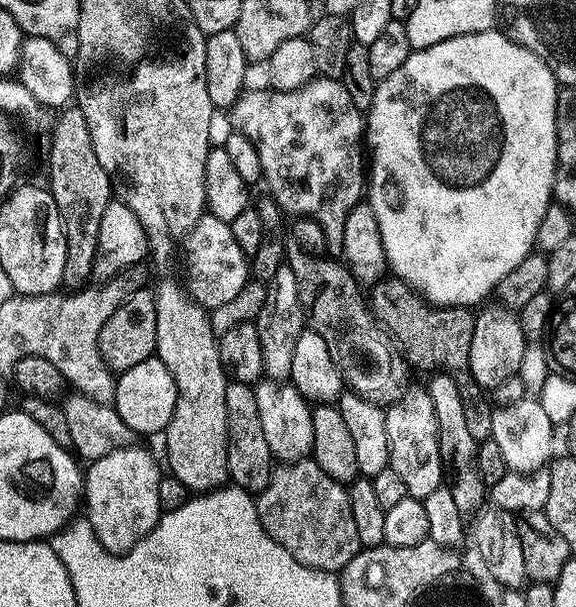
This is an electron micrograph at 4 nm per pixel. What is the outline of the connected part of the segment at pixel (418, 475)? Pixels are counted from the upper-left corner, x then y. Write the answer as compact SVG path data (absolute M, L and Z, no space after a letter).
M409 389L399 402L387 407L384 419L390 444L388 465L406 483L408 497L426 499L445 481L446 471L440 455L438 420L427 389Z

